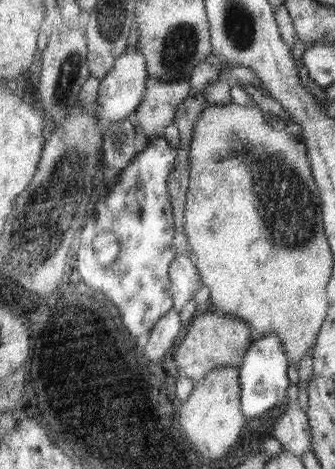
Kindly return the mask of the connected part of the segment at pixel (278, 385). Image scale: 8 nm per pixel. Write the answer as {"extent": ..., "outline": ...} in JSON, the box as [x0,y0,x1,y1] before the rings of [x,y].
{"extent":[240,333,290,417],"outline":[[[270,333],[259,341],[253,341],[247,349],[244,363],[240,367],[240,384],[242,387],[241,401],[244,414],[251,417],[261,417],[279,403],[287,400],[287,389],[289,389],[289,365],[290,361],[285,352],[285,346],[276,333]]]}

